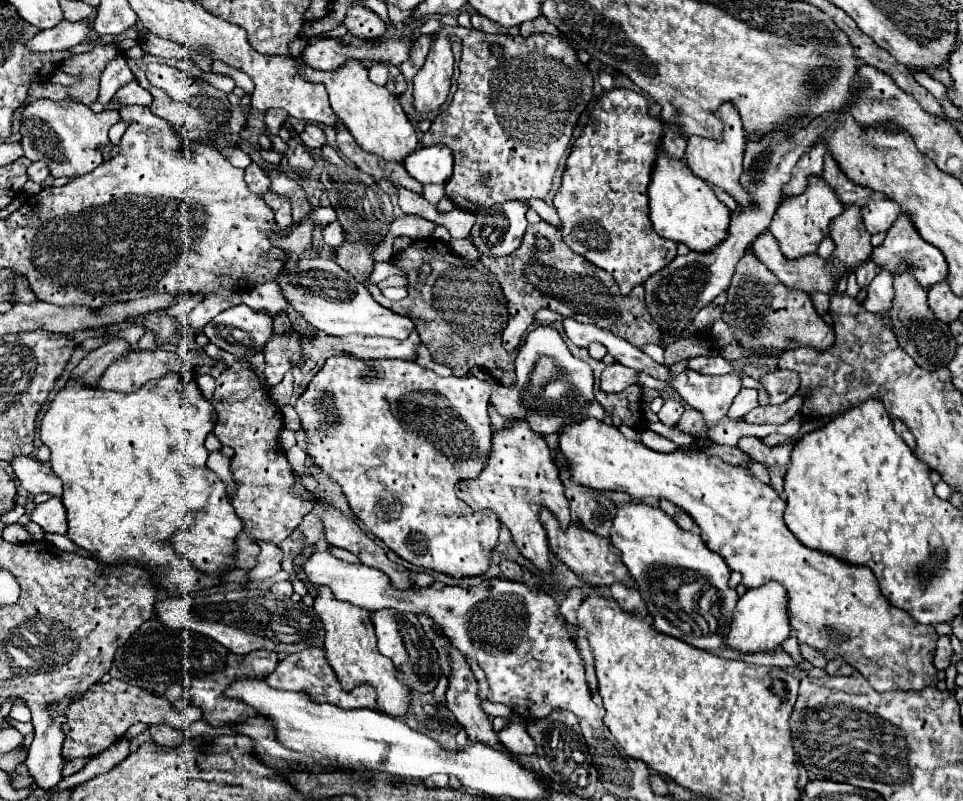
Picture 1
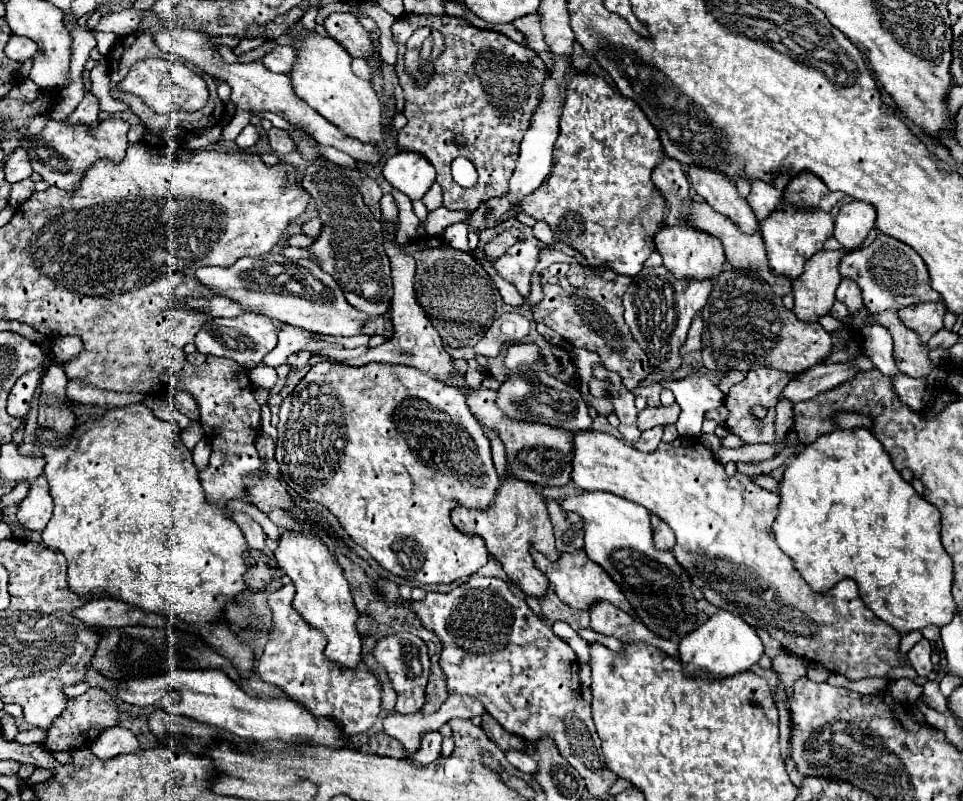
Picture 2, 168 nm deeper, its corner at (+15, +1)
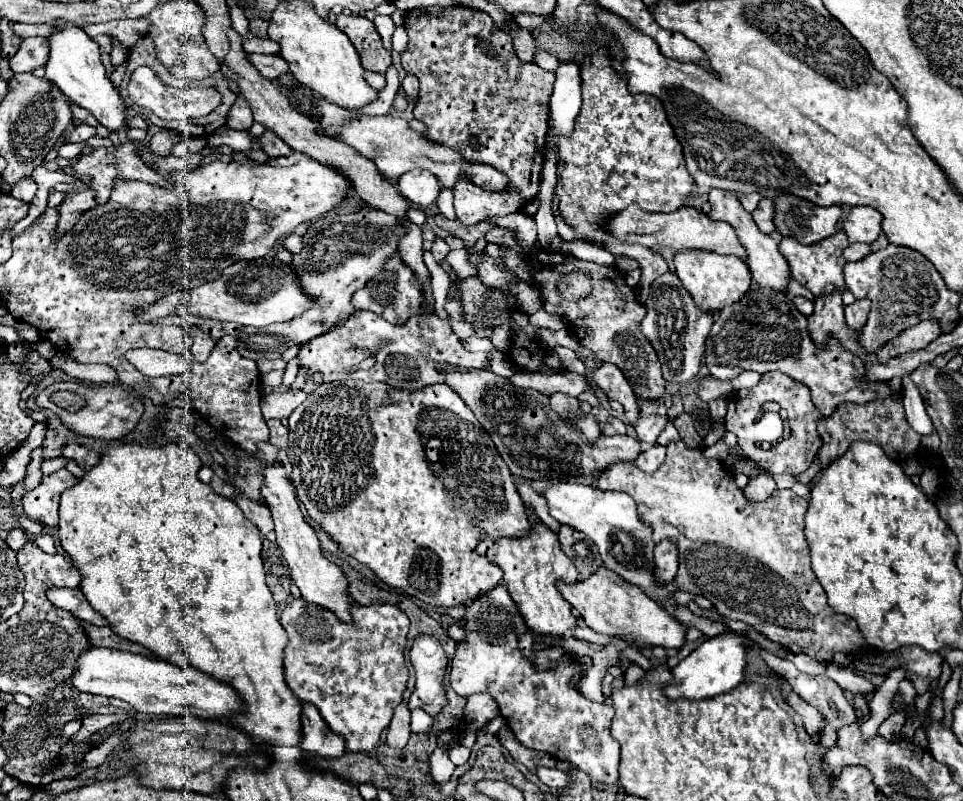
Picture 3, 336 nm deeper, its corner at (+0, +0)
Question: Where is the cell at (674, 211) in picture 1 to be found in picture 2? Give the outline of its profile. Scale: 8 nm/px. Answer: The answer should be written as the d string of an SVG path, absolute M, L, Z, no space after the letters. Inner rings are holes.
M676 222L676 226L660 226L654 236L656 250L664 258L664 266L676 274L676 278L716 278L722 272L722 262L726 260L720 240L712 238L712 234L704 234L702 230L692 230L692 226L684 226L684 222Z

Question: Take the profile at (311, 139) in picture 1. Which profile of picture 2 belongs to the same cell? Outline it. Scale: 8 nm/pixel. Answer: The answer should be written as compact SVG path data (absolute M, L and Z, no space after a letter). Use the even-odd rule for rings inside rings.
M272 128L272 130L268 132L268 136L270 136L270 146L272 146L272 150L274 150L276 154L284 156L284 154L290 154L290 152L296 150L296 146L294 146L294 142L292 142L292 136L290 136L286 130L282 130L282 128Z

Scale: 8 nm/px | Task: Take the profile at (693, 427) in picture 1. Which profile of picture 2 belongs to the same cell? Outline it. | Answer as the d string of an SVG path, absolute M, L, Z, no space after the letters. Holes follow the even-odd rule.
M656 426L652 430L644 430L640 440L636 442L636 448L642 450L642 452L652 452L656 450L656 446L660 444L660 438L662 438L662 432L664 432L666 426Z

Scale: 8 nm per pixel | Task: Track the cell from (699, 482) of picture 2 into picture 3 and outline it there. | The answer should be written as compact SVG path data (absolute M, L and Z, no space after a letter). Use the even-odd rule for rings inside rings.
M683 441L667 443L663 469L647 477L635 477L635 463L615 463L599 475L597 487L601 491L611 489L631 495L637 503L639 519L653 529L655 543L671 539L677 545L679 571L675 577L675 587L679 591L707 597L723 617L751 625L767 639L785 645L793 653L805 653L819 661L833 661L837 651L859 655L875 653L863 641L857 623L847 615L835 613L827 605L825 591L811 569L807 551L809 543L803 531L807 501L793 491L775 491L775 495L771 495L767 501L751 503L745 499L743 491L735 487L733 477L725 473L717 459L705 459L701 449L693 451L685 447Z

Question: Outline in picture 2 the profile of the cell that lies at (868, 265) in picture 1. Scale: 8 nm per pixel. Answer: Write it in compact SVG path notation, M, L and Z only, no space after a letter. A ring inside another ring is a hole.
M844 278L842 284L838 286L836 300L844 302L848 306L848 310L850 310L850 314L858 312L860 306L862 306L862 296L860 296L860 288L856 286L856 282L852 282L850 278Z

